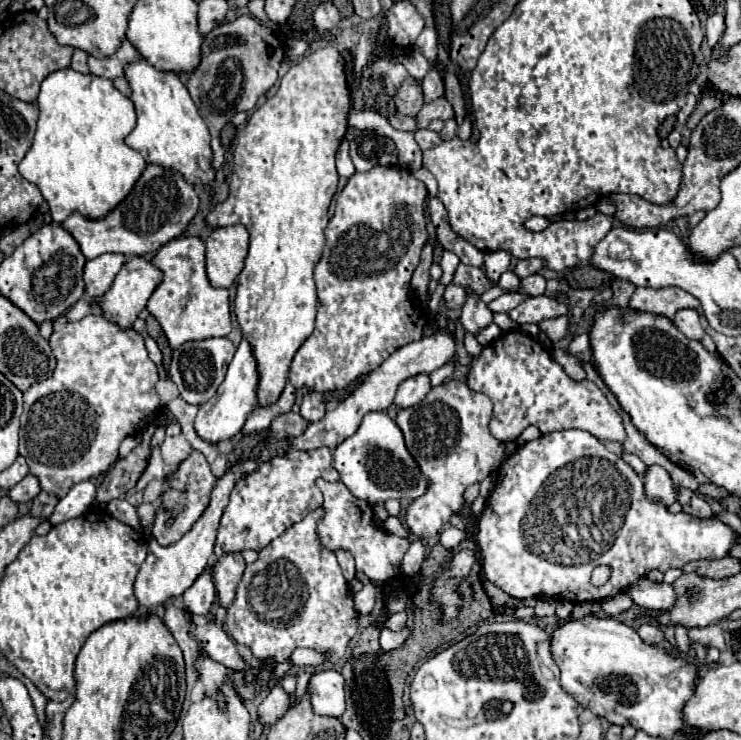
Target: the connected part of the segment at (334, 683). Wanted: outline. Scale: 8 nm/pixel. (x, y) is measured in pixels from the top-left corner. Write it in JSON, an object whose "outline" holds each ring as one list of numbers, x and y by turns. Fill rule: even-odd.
{"outline":[[323,670,313,674,309,682,311,704,317,714,341,718,345,712,345,690,343,676,335,670]]}

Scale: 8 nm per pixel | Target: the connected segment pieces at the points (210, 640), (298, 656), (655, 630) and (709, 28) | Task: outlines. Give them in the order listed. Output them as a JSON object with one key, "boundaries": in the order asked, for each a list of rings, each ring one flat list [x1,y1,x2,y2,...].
{"boundaries":[[[209,622,209,626,197,626,191,624,191,634,201,640,203,650,223,666,237,670,237,672,251,672,251,664,245,662,245,658,235,648,235,642,225,634,221,626,215,622]],[[297,648,291,656,289,662,293,666,321,666,325,662,325,658,321,654,317,654,315,650,307,650,307,648]],[[645,622,641,628,639,628,639,636,645,644,659,644,663,640,663,628,657,626,657,624,651,624,651,622]],[[711,14,707,18,707,24,705,24,705,32,707,32,707,42,709,46,715,46,723,32,725,32,725,16,723,14]]]}

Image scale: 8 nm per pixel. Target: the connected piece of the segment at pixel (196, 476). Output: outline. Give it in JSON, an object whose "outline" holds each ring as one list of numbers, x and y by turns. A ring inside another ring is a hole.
{"outline":[[191,452,187,456,187,460,181,464,181,468,177,470,177,476,163,482,165,496,163,496,161,510,157,512,155,524,153,524,153,536,161,546,169,546,169,544,177,542,199,520,203,510,209,506,209,494,211,494,213,484,215,484,215,476,211,474,209,464,205,462,203,454,199,454,199,452],[169,516,173,516,175,522,171,526,165,526,165,520]]}

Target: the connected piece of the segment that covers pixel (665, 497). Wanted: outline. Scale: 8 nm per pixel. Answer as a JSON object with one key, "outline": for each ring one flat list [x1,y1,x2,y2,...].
{"outline":[[649,466,643,482,645,482,645,492,647,492,649,500,655,500,659,504,673,504,675,502,677,488,665,468]]}

